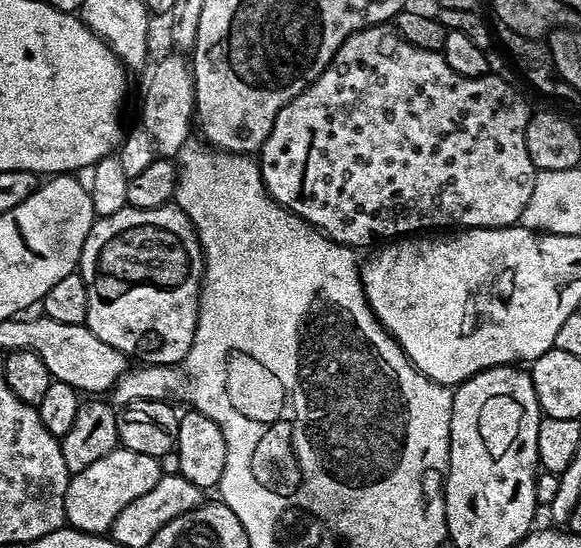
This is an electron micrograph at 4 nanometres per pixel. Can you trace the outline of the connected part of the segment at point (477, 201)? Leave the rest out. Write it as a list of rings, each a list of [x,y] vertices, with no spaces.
[[[389,24],[369,25],[366,29],[360,29],[351,34],[342,46],[336,51],[334,57],[328,63],[328,67],[323,71],[315,81],[310,84],[304,92],[296,95],[296,99],[292,99],[278,112],[276,119],[272,123],[272,131],[268,135],[268,139],[263,143],[260,150],[260,168],[262,171],[262,184],[269,191],[270,197],[278,205],[284,206],[288,211],[292,211],[300,219],[304,219],[309,225],[313,225],[319,233],[325,233],[331,241],[348,245],[355,251],[362,251],[365,245],[373,246],[375,243],[385,242],[387,239],[401,239],[407,235],[418,235],[423,231],[446,231],[451,227],[458,229],[499,229],[500,227],[508,227],[509,225],[517,225],[522,220],[522,212],[524,207],[528,207],[528,198],[532,195],[532,187],[534,186],[535,168],[532,163],[532,155],[528,155],[528,147],[526,146],[526,128],[532,116],[532,109],[526,106],[526,101],[522,97],[514,94],[511,82],[502,77],[487,75],[485,77],[465,77],[456,71],[452,71],[452,67],[448,67],[448,63],[442,58],[439,51],[424,51],[424,47],[412,47],[412,43],[408,43],[398,34],[398,30]]]

